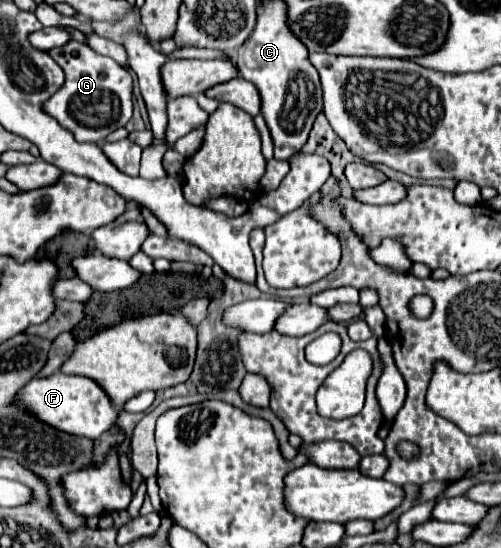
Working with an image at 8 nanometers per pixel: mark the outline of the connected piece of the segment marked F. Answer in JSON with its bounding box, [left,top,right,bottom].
[17,372,119,438]

